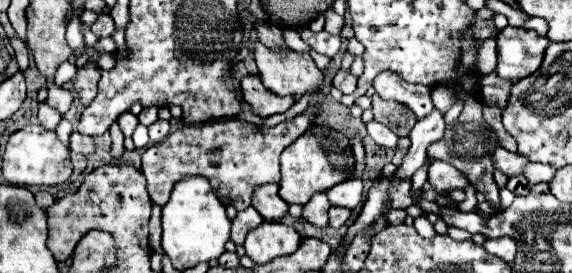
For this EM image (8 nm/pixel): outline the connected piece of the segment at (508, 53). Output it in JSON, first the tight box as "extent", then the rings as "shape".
{"extent":[497,26,549,80],"shape":[[[513,26],[503,28],[497,36],[497,74],[511,80],[531,76],[541,66],[547,44],[549,40],[539,36],[535,30]]]}

